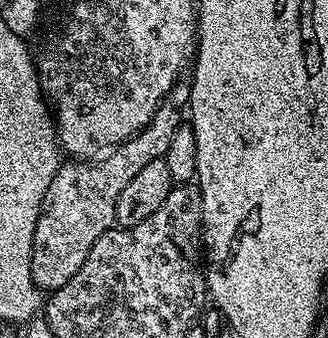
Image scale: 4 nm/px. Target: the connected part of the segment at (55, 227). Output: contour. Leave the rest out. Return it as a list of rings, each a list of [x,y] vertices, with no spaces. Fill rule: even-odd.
[[[180,80],[168,92],[163,105],[157,108],[153,120],[140,134],[133,135],[128,142],[114,147],[98,160],[67,160],[60,165],[45,191],[45,200],[37,216],[37,228],[33,232],[35,251],[31,257],[31,271],[40,290],[55,291],[77,275],[93,244],[106,230],[116,225],[117,196],[121,196],[125,184],[129,184],[129,180],[133,180],[133,176],[137,176],[149,160],[164,157],[173,134],[185,118],[184,111],[182,114],[179,109],[182,106],[184,109],[190,100],[190,81]]]

